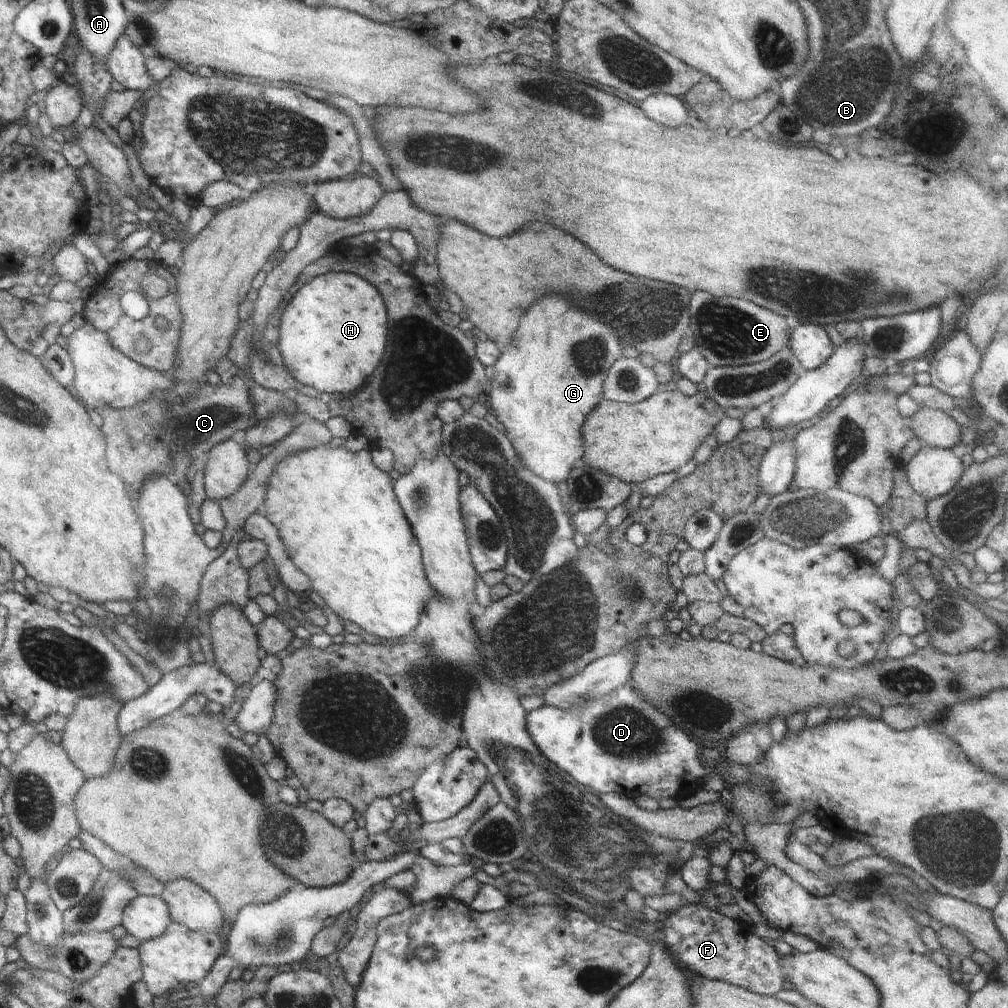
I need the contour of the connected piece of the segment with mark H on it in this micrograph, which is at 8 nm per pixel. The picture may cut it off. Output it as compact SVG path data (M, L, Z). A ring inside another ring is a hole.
M330 271L313 278L290 299L278 326L279 350L290 376L297 383L330 394L351 394L360 390L374 373L386 350L387 309L374 284L354 273Z

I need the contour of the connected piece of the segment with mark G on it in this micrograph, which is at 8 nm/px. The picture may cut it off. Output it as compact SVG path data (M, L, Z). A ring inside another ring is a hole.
M544 296L540 298L522 318L520 318L520 326L518 326L518 332L516 332L516 338L512 342L512 346L508 348L501 356L498 361L492 366L492 376L490 378L490 389L487 395L487 405L496 419L502 426L508 435L507 438L510 440L512 449L515 454L520 458L521 462L539 478L545 479L547 482L557 485L559 482L566 481L572 466L576 460L580 460L584 456L584 438L582 438L582 424L588 417L588 414L596 407L596 404L601 402L602 395L602 382L606 379L608 370L614 365L614 360L621 358L621 351L626 346L622 346L622 342L618 342L618 336L612 334L612 330L598 322L598 320L592 320L588 314L582 314L578 310L574 310L562 296Z

